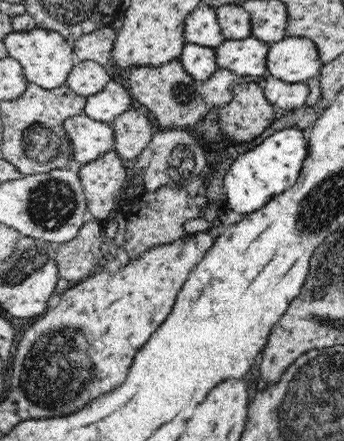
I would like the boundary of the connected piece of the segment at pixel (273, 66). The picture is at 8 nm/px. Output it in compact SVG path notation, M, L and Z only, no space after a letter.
M286 36L271 45L267 56L269 75L290 84L318 78L323 66L317 46L305 36Z

